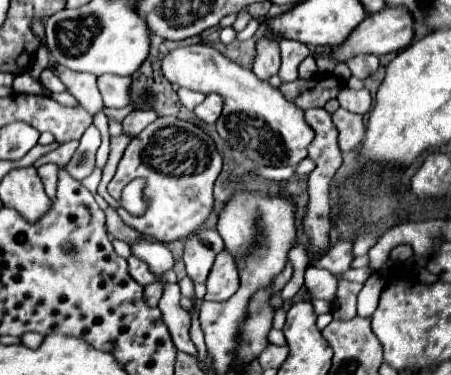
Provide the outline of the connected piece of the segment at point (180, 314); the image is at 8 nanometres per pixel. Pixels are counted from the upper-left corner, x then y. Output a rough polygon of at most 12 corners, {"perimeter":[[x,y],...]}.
{"perimeter":[[164,283],[162,319],[178,351],[198,357],[180,287]]}

